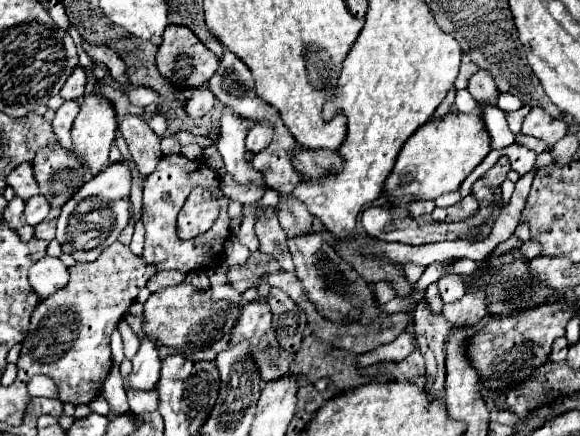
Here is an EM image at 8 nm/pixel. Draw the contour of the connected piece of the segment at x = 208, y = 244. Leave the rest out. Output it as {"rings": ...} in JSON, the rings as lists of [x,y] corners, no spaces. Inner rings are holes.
{"rings":[[[167,155],[159,161],[157,169],[145,177],[145,185],[143,185],[143,225],[145,225],[145,249],[143,249],[143,261],[153,265],[155,271],[165,271],[165,269],[175,269],[181,273],[189,273],[189,271],[201,271],[201,269],[209,269],[213,263],[221,263],[223,259],[223,249],[225,249],[225,241],[231,237],[229,231],[229,217],[227,217],[227,199],[225,195],[221,195],[219,191],[219,175],[203,161],[189,161],[183,155]],[[195,187],[205,187],[207,191],[211,191],[215,195],[215,199],[221,201],[221,213],[215,221],[215,225],[189,239],[183,241],[177,237],[175,227],[177,227],[177,209],[181,209],[181,205],[185,203],[187,195],[195,189]]]}

